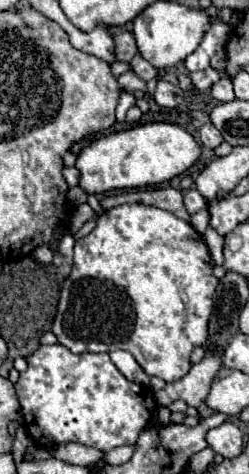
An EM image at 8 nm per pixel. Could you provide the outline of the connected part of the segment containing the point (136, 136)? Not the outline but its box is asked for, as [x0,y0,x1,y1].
[76,122,200,194]

